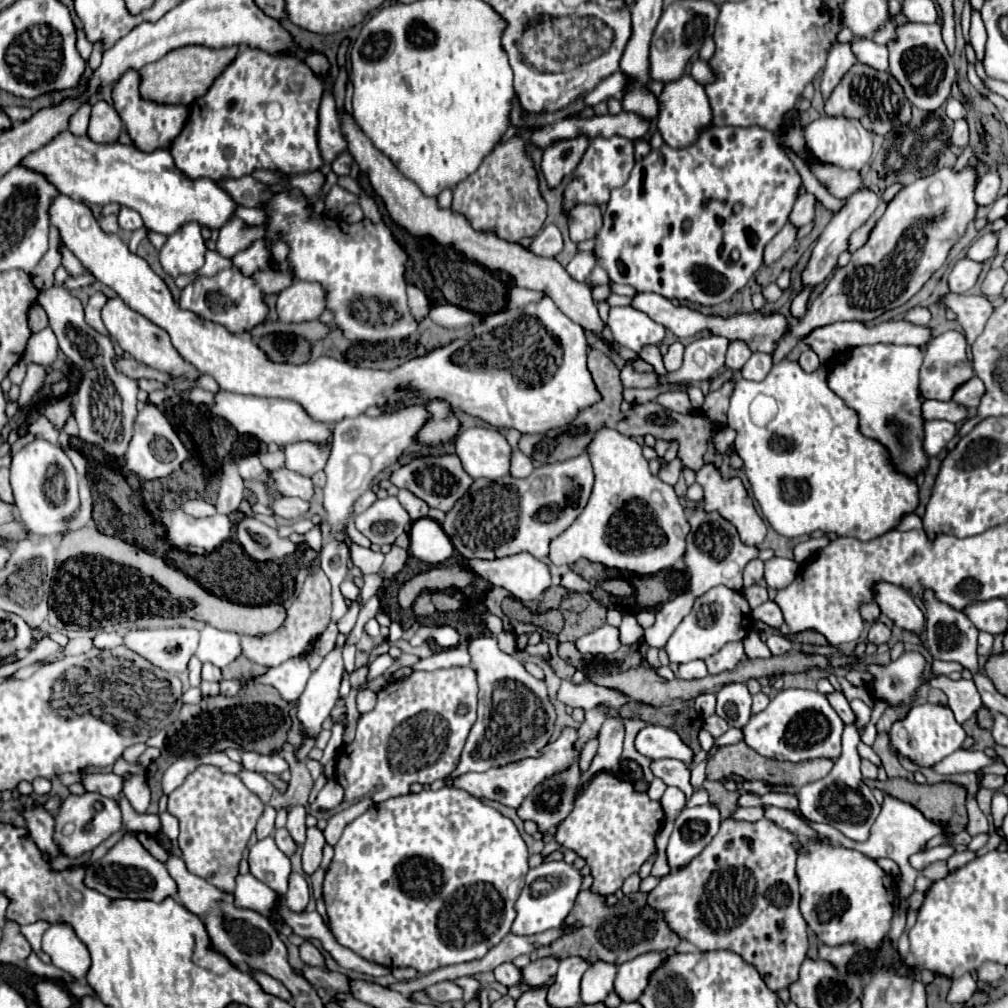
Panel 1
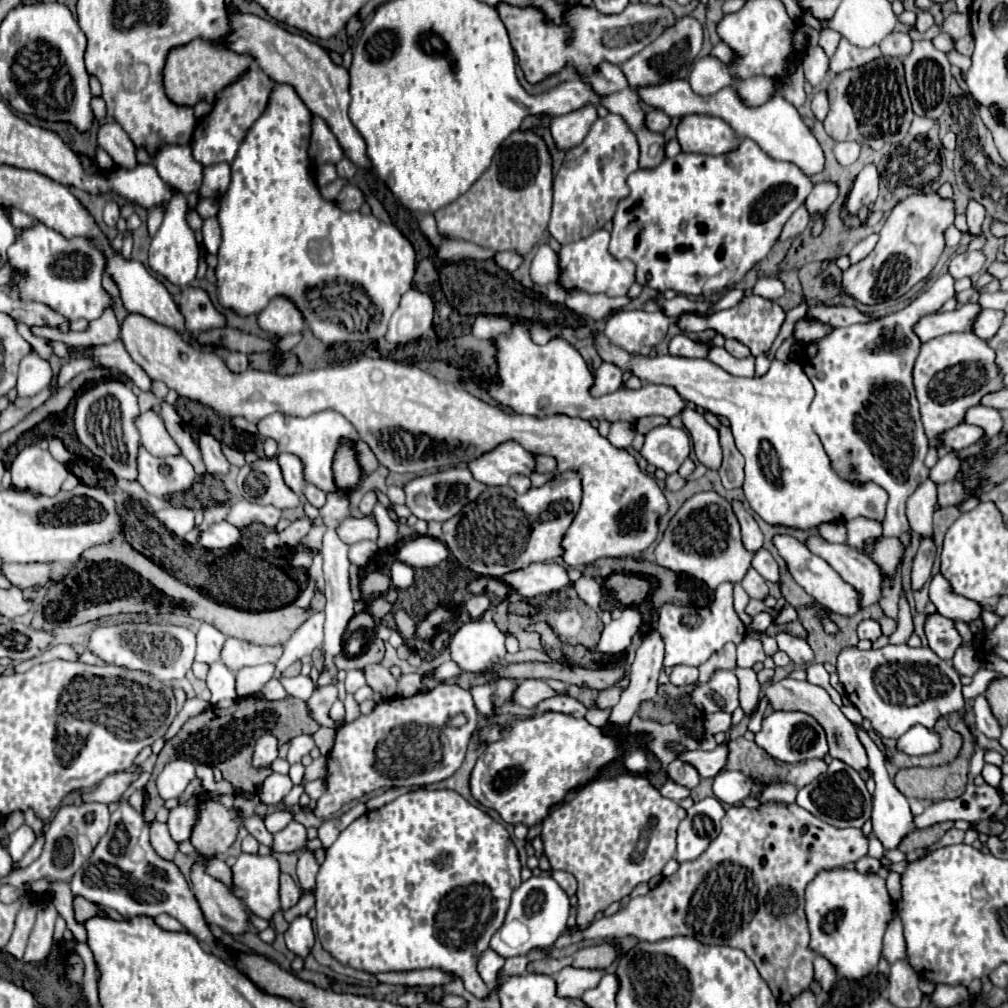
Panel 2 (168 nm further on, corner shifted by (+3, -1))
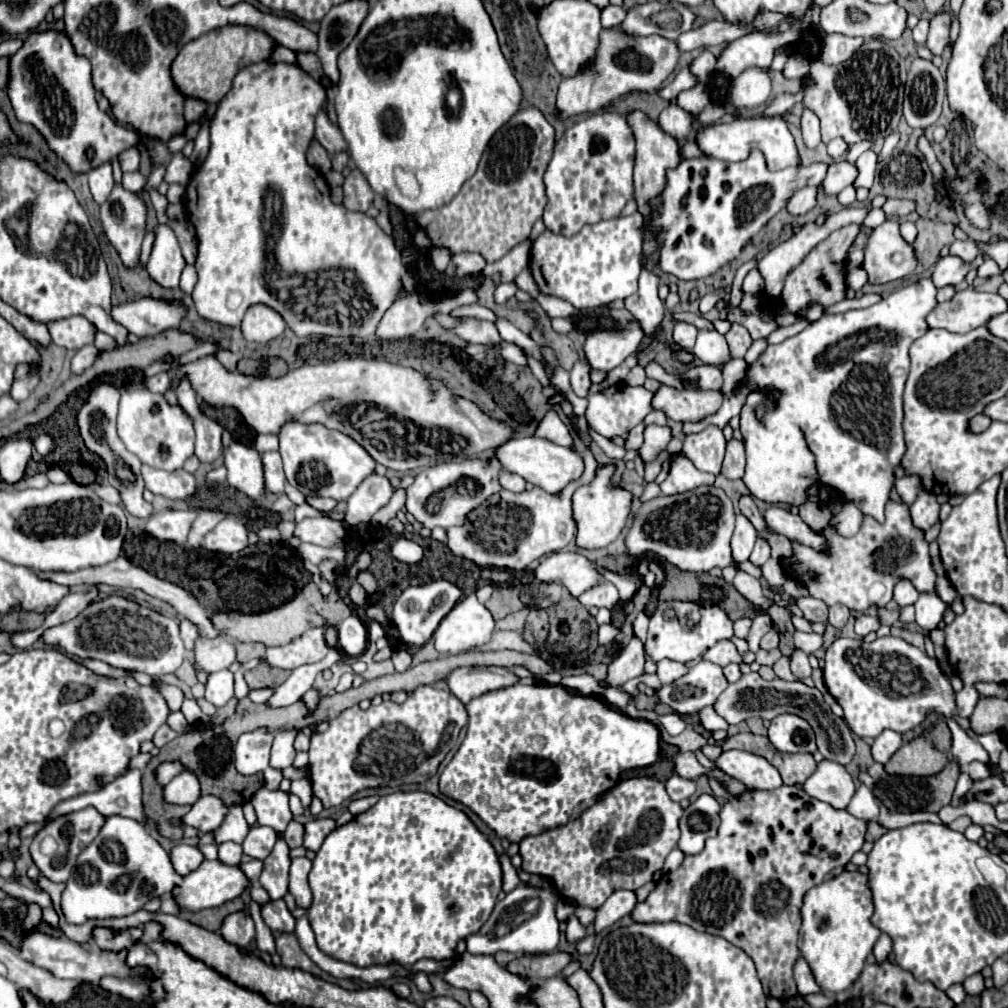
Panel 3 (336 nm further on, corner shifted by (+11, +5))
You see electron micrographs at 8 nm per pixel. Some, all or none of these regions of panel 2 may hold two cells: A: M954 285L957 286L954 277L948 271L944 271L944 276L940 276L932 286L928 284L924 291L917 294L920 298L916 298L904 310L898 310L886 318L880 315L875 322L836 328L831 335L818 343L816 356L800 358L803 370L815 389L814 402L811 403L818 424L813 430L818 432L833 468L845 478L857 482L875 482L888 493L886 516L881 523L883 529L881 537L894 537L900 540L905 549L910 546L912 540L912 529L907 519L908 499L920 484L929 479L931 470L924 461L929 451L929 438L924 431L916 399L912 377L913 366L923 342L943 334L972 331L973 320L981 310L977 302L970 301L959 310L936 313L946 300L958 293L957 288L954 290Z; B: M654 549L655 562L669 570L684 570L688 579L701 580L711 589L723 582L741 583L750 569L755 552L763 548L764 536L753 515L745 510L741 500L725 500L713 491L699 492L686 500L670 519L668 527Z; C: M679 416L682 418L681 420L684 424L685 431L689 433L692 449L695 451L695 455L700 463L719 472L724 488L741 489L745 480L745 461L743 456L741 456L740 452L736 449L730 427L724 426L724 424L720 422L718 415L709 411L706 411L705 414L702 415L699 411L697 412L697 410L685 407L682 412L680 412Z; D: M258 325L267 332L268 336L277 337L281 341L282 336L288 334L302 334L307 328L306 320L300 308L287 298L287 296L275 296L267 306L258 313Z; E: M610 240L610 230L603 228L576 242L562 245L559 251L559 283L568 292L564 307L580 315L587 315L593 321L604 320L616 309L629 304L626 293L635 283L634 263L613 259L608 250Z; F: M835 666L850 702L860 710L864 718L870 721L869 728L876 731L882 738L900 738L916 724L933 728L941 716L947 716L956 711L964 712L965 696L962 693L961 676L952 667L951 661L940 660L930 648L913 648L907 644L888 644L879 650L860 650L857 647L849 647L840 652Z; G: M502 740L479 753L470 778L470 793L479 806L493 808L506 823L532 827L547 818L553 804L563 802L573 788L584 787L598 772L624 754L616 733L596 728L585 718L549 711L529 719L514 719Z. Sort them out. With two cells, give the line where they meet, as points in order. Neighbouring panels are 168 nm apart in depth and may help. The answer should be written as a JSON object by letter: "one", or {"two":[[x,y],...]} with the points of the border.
{"A":{"two":[[935,313],[922,315],[912,325],[913,333],[922,342]]},"B":{"two":[[730,501],[731,510],[740,529],[742,544],[754,553]]},"C":{"two":[[703,415],[717,431],[721,452],[721,461],[717,471]]},"D":"one","E":{"two":[[567,291],[574,288],[588,293],[601,292],[609,296],[625,295]]},"F":"one","G":"one"}

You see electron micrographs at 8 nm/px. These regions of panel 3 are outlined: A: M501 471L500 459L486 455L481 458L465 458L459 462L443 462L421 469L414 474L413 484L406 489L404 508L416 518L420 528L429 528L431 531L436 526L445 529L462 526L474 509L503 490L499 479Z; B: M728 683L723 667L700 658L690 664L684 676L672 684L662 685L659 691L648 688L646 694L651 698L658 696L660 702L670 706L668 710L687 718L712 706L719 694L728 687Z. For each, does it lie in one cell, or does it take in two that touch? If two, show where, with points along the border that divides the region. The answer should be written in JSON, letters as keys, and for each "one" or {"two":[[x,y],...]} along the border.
{"A":"one","B":"one"}

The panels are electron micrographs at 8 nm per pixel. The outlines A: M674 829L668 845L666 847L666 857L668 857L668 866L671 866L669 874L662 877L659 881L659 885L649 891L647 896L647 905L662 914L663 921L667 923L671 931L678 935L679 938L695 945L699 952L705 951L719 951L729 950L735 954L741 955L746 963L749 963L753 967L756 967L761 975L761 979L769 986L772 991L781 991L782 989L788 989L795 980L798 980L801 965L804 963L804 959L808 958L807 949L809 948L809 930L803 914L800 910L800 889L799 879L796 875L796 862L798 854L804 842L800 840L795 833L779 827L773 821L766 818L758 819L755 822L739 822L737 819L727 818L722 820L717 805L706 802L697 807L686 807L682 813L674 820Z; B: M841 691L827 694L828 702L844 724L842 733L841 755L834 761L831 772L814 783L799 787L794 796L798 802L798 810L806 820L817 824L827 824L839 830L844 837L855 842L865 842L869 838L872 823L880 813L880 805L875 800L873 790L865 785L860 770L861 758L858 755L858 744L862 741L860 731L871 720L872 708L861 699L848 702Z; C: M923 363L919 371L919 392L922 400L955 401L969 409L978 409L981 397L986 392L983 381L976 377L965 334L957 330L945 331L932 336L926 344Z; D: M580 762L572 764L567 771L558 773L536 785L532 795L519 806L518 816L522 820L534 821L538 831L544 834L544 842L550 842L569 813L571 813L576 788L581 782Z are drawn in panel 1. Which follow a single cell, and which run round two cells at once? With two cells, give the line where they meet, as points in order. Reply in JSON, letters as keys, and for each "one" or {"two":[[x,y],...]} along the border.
{"A":{"two":[[722,820],[718,831],[712,839],[690,861],[672,870]]},"B":{"two":[[849,702],[848,704],[855,715],[855,719],[852,723],[847,723],[844,726]]},"C":{"two":[[975,376],[968,379],[952,395],[952,399]]},"D":"one"}

